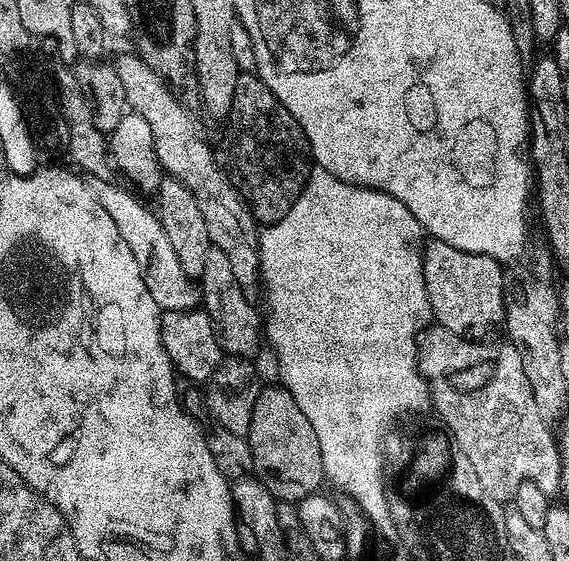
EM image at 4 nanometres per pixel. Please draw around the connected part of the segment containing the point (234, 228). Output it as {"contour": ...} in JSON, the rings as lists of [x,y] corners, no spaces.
{"contour":[[[123,54],[116,58],[120,59],[115,59],[114,65],[122,80],[125,103],[133,113],[143,117],[161,169],[169,177],[178,179],[184,187],[190,188],[195,196],[205,221],[209,243],[216,238],[216,234],[240,234],[240,238],[244,238],[244,226],[248,226],[248,230],[258,230],[256,219],[237,188],[228,181],[213,147],[211,150],[193,123],[193,116],[173,101],[175,93],[168,83],[138,54]]]}

